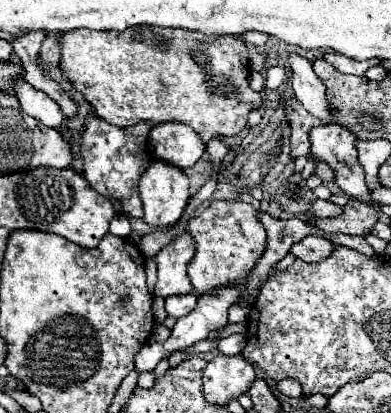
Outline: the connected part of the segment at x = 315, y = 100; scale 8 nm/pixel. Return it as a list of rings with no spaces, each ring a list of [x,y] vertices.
[[[287,52],[287,68],[291,72],[291,84],[293,92],[299,98],[299,102],[305,106],[305,110],[321,120],[329,118],[327,110],[327,98],[325,98],[325,86],[317,78],[317,74],[311,68],[311,62],[297,52]]]

